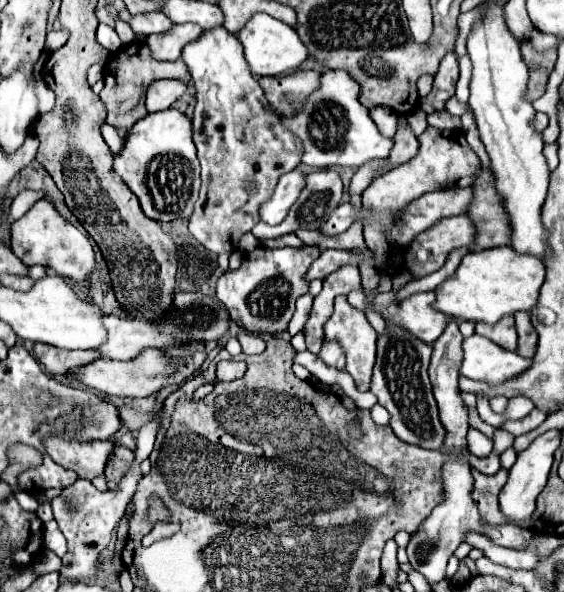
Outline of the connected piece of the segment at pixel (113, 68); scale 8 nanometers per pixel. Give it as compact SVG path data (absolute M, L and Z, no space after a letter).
M133 42L125 48L121 48L117 54L113 54L109 58L109 62L105 64L105 70L103 70L103 76L105 76L105 88L101 90L99 98L101 102L105 102L107 106L115 106L109 108L109 112L113 114L119 114L117 106L121 108L123 106L123 126L127 122L127 114L131 116L131 110L135 112L135 106L139 104L139 118L143 118L147 114L145 110L145 92L147 88L155 82L155 80L161 80L161 78L173 78L173 80L181 80L181 82L191 82L191 76L189 76L189 70L187 66L181 62L181 60L175 60L175 62L159 62L155 58L151 58L151 52L147 50L147 44L145 42Z

